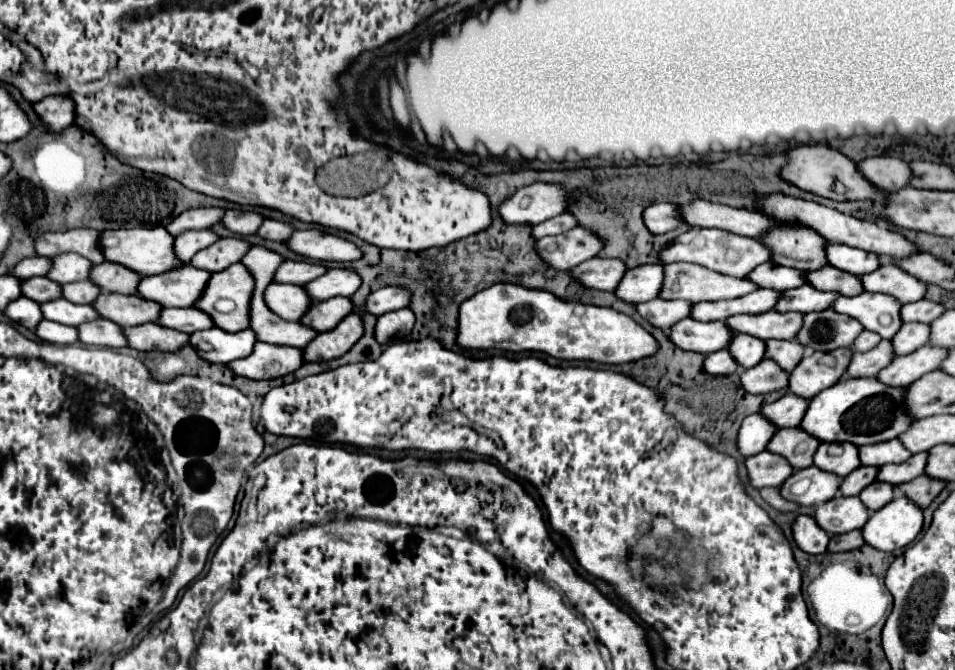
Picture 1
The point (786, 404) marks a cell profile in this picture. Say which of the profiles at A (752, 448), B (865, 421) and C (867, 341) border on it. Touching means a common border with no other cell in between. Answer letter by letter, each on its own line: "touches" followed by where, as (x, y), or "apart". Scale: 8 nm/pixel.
A: touches (769, 420)
B: touches (805, 413)
C: apart

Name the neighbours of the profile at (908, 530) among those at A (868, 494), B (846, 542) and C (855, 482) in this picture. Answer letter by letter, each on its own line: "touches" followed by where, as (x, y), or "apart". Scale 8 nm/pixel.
A: touches (884, 504)
B: touches (862, 536)
C: apart

